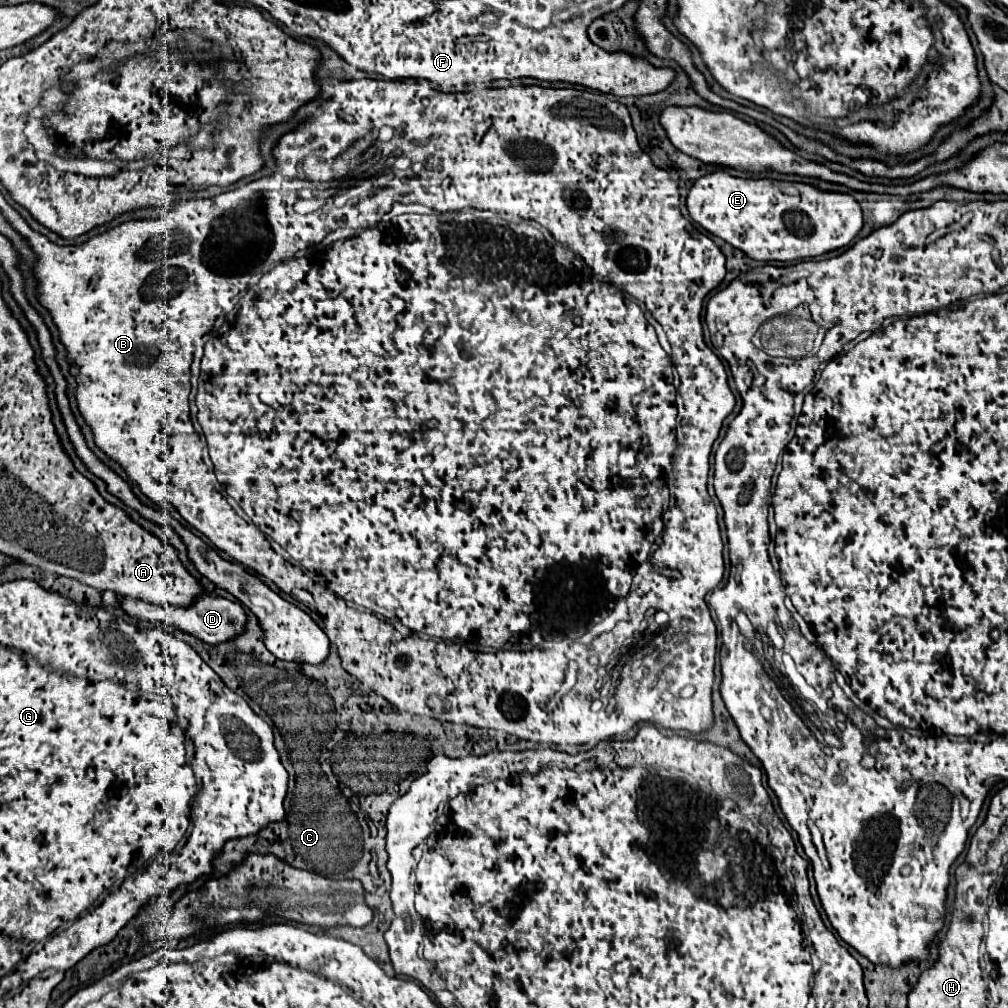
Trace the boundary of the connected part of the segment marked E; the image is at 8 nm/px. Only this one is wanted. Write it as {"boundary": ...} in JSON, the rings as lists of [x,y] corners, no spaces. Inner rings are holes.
{"boundary":[[[712,172],[696,180],[686,206],[702,228],[760,262],[810,260],[848,246],[862,230],[862,210],[850,194],[820,192],[802,182],[732,178],[728,172]]]}

